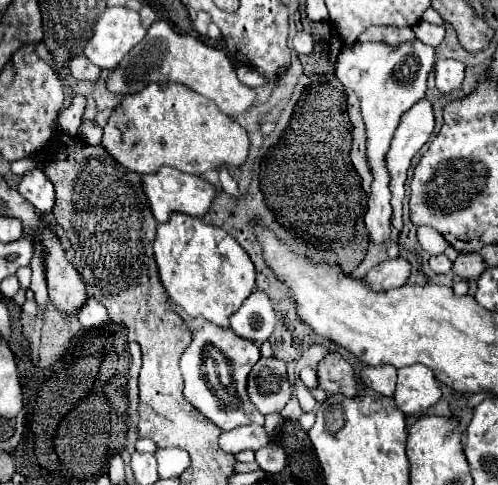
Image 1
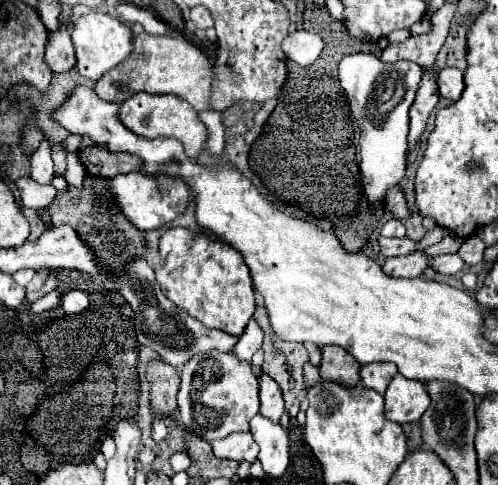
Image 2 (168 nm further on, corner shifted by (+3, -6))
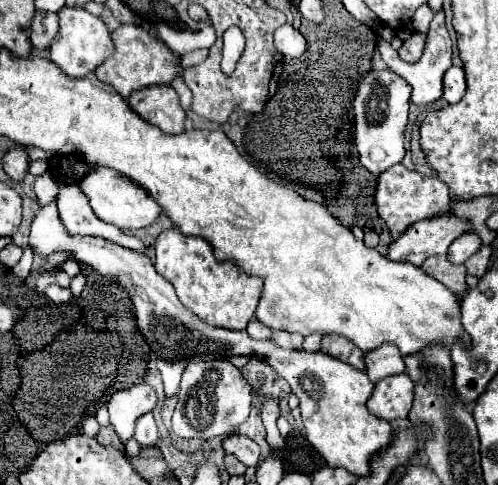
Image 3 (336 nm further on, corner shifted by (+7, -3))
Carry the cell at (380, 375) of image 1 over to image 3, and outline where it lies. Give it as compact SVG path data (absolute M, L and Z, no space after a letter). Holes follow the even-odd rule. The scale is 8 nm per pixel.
M382 344L380 348L364 354L364 362L366 362L366 374L370 378L370 382L376 384L376 380L382 380L384 376L392 376L392 374L402 374L404 372L404 362L402 362L402 354L394 344Z

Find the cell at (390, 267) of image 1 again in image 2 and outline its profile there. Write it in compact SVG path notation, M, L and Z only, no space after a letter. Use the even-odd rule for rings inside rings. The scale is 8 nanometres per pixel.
M416 251L412 255L386 259L386 263L382 265L382 271L396 279L414 279L414 277L420 277L426 267L428 267L428 259L420 251Z

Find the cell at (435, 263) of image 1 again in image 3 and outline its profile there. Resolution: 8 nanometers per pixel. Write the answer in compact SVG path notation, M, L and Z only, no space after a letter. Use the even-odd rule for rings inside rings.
M470 232L468 236L460 236L460 240L452 242L452 248L448 250L448 260L454 264L464 264L474 252L478 252L482 246L482 240L478 234Z

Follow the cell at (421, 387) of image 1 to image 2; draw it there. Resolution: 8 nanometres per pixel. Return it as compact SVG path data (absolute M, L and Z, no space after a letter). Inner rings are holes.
M400 373L386 389L386 417L400 425L418 421L430 405L426 385L416 379L404 379Z

